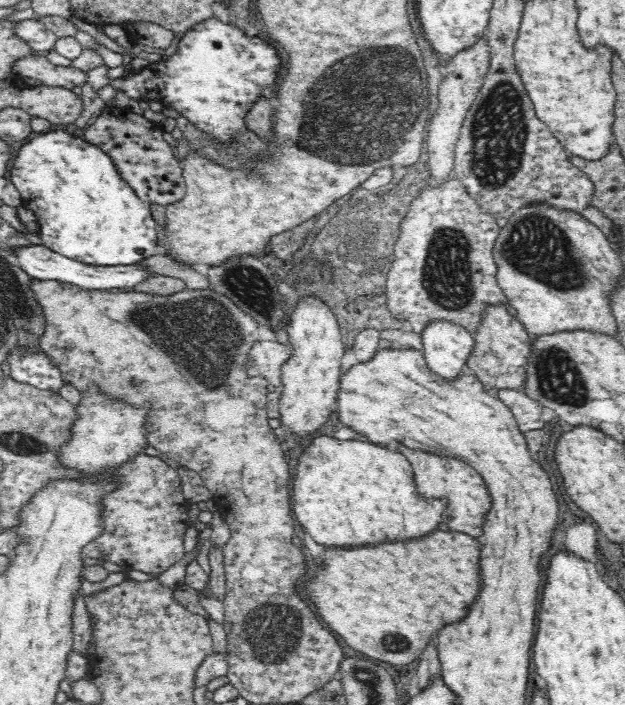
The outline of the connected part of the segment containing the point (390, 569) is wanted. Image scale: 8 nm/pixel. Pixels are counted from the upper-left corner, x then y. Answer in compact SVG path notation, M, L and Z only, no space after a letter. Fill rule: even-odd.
M440 529L404 542L388 541L364 548L324 547L324 560L318 561L314 576L303 582L303 591L314 602L319 618L325 620L352 650L375 662L402 666L420 659L434 632L467 616L481 589L480 551L476 538Z

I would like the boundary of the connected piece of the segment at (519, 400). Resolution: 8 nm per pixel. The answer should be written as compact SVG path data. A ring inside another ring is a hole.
M522 389L499 390L498 397L512 412L522 432L541 429L547 425L542 420L542 410L544 407L538 401L530 399Z

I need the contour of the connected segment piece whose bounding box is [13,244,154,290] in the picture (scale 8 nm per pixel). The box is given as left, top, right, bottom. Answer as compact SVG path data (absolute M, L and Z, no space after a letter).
M30 245L27 247L18 247L15 250L14 262L18 263L22 270L32 279L55 280L61 283L70 283L83 289L102 289L110 288L131 288L131 286L143 283L149 279L154 272L148 272L145 266L136 265L116 265L116 266L96 266L81 263L71 258L62 256L44 245Z

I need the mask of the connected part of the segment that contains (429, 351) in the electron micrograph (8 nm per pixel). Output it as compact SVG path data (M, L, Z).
M436 319L424 327L421 337L428 368L444 380L456 380L474 348L472 333L458 323Z

